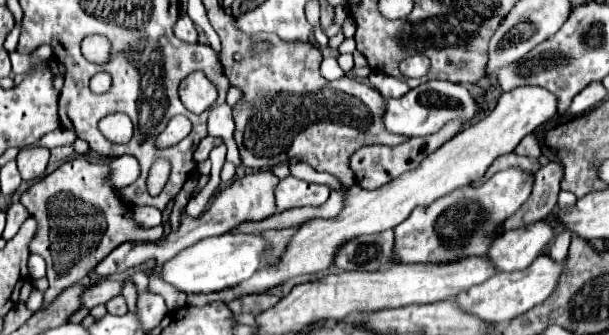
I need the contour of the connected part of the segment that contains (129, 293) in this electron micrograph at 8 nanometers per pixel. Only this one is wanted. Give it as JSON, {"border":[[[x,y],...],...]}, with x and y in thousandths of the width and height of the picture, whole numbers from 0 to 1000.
{"border":[[[209,842],[200,866],[200,881],[205,887],[212,931],[223,928],[225,866],[215,842]]]}

